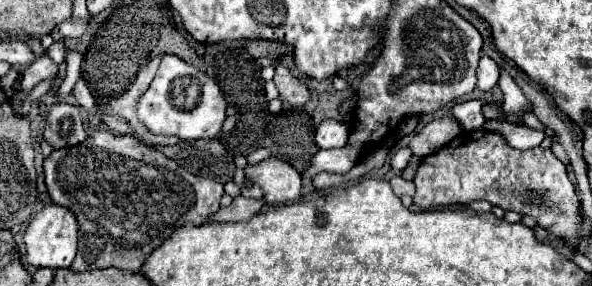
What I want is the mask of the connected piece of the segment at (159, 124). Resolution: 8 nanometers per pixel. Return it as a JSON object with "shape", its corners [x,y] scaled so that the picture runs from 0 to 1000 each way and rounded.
{"shape":[[[280,189],[274,203],[270,238],[267,238],[257,294],[250,301],[247,329],[233,350],[230,406],[257,469],[287,469],[287,476],[301,476],[311,497],[358,490],[372,469],[375,434],[382,420],[382,350],[378,350],[368,294],[361,280],[355,280],[345,252],[334,252],[328,231],[321,231],[318,217],[311,217],[307,203],[301,203],[294,189]]]}

